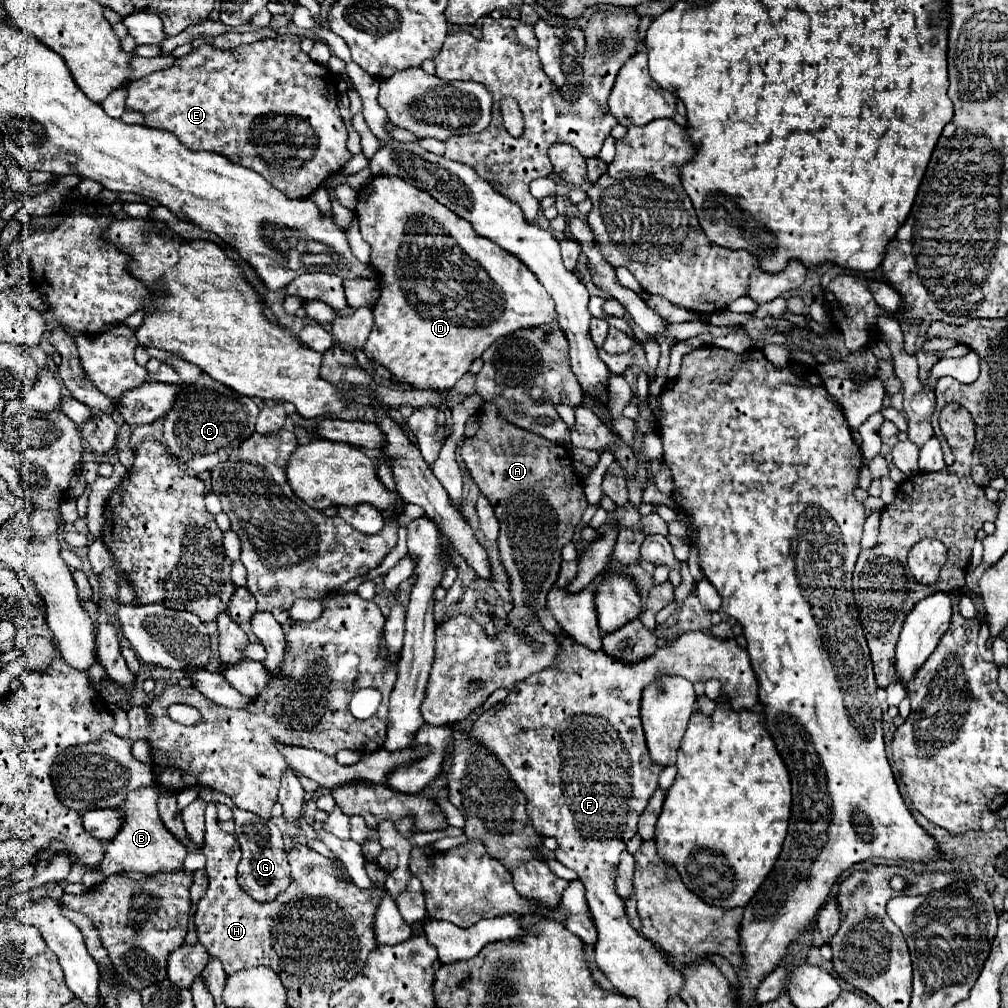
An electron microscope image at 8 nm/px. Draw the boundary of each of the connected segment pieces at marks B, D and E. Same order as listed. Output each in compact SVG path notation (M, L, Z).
M153 788L133 790L123 802L123 808L125 808L125 822L119 834L105 846L105 858L97 868L99 874L107 878L109 874L123 870L155 876L161 872L183 870L183 862L189 848L165 828L163 820L157 814L157 794L153 792Z
M375 176L359 190L355 216L363 240L371 246L371 266L381 274L381 296L373 308L375 324L363 352L389 368L395 380L417 388L447 390L499 336L557 318L553 298L519 258L479 236L473 224L453 214L431 194L409 186L403 178Z
M299 36L263 38L231 50L213 46L195 48L171 68L153 72L127 86L127 110L145 114L145 126L169 130L191 150L209 150L235 164L259 172L271 186L289 198L311 196L321 182L337 174L349 160L347 130L337 106L337 78L301 50Z

